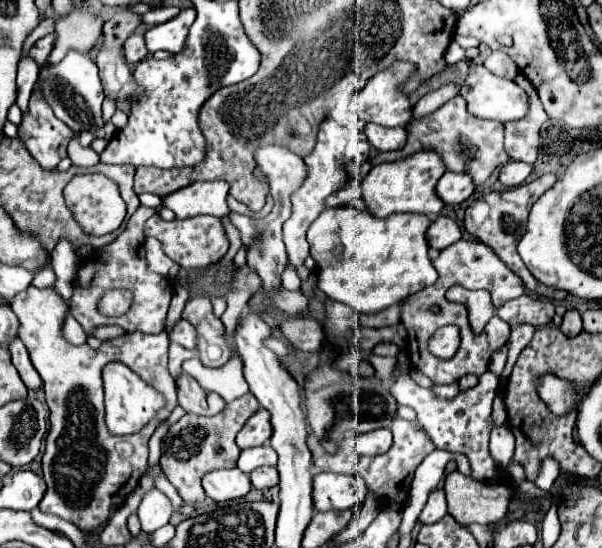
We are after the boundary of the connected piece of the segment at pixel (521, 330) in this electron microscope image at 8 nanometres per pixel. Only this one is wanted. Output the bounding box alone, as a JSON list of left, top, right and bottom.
[501,325,535,383]

